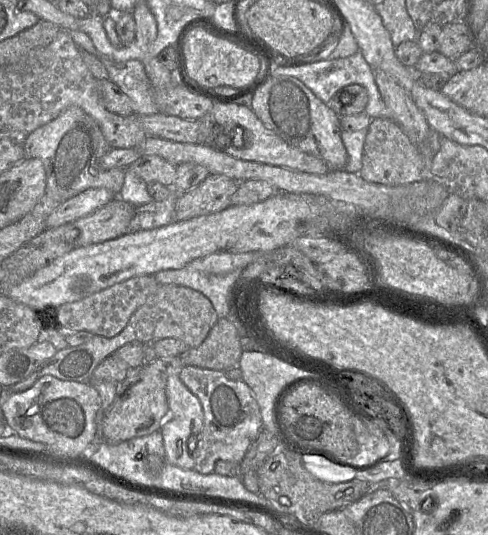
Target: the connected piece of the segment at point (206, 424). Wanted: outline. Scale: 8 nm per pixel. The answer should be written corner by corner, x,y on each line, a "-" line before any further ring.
192,365
183,366
179,377
199,399
204,414
201,432
189,441
194,470
201,474
214,473
215,463
219,460
240,464
263,428
260,408
252,390
243,380
230,380
224,371

